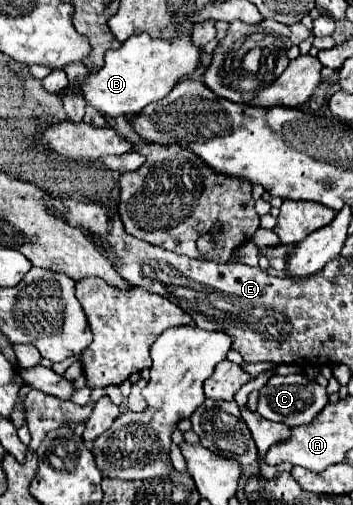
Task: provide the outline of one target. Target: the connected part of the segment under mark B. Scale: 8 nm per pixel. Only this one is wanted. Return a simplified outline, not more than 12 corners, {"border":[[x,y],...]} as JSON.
{"border":[[140,33],[58,95],[116,119],[166,97],[202,49]]}

